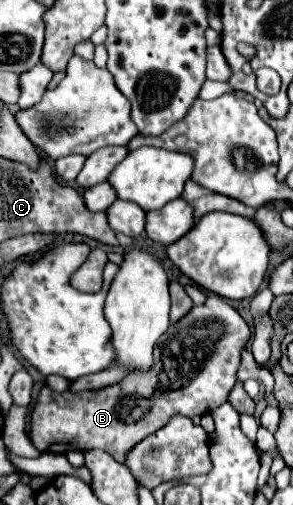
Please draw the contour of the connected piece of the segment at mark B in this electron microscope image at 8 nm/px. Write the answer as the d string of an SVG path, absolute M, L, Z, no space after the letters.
M208 292L202 306L194 306L184 318L170 324L156 342L150 370L132 372L122 382L102 390L60 394L44 386L32 412L30 440L40 452L56 454L100 448L124 464L126 454L146 436L168 424L170 416L204 416L224 404L236 384L240 356L248 340L250 328L244 318L220 296Z

